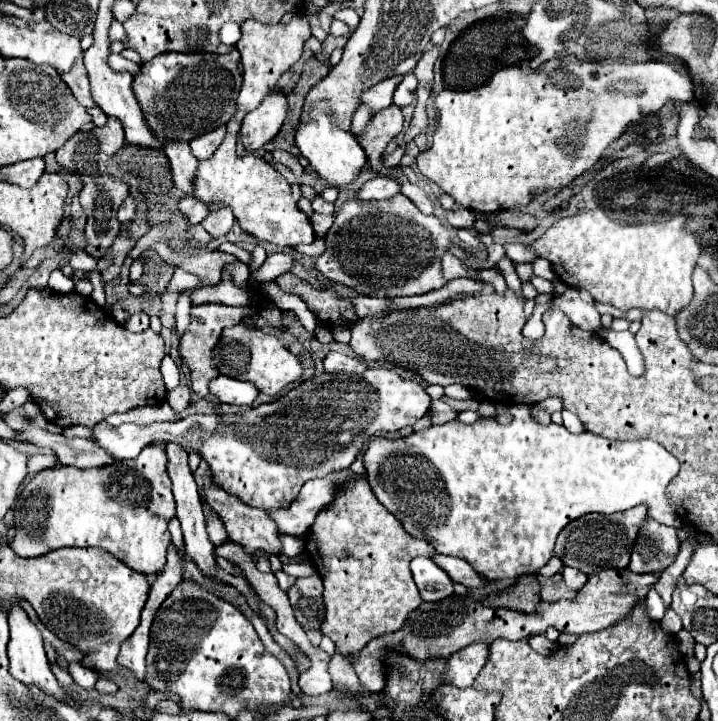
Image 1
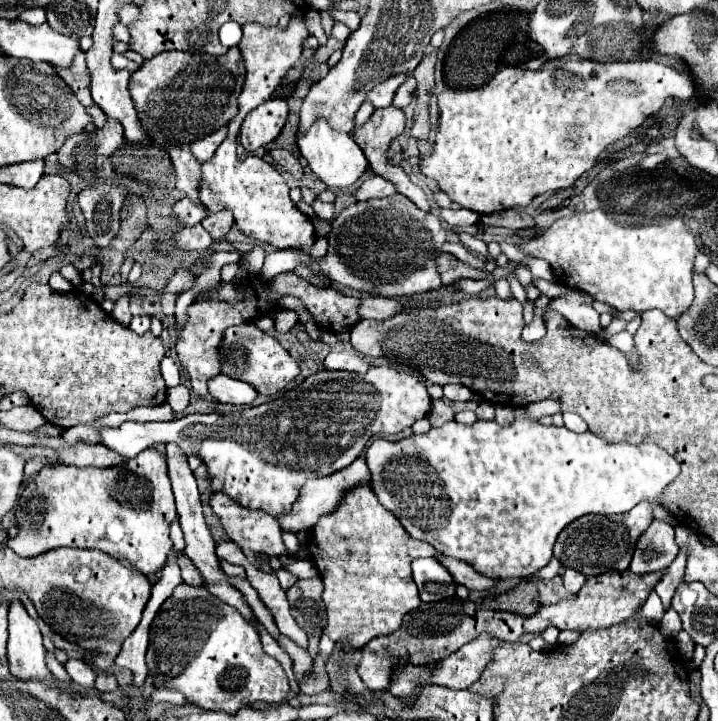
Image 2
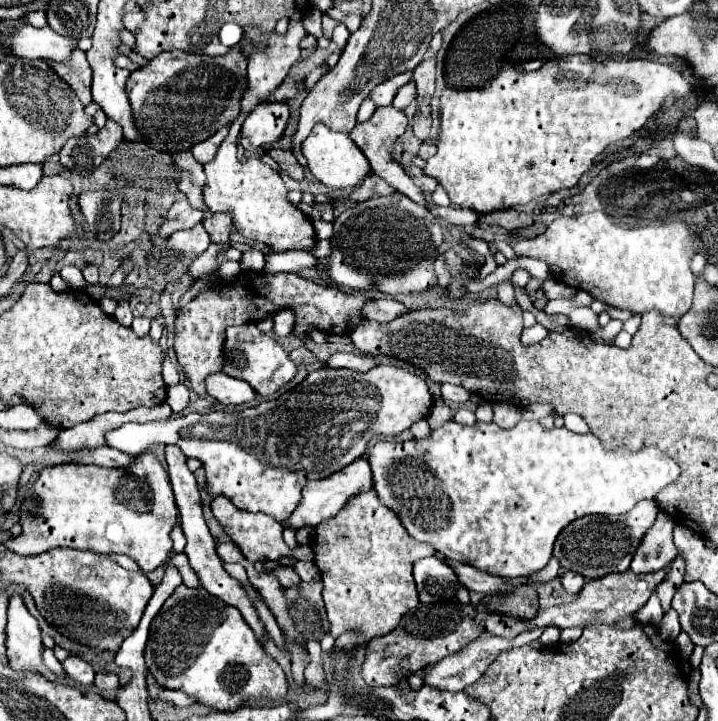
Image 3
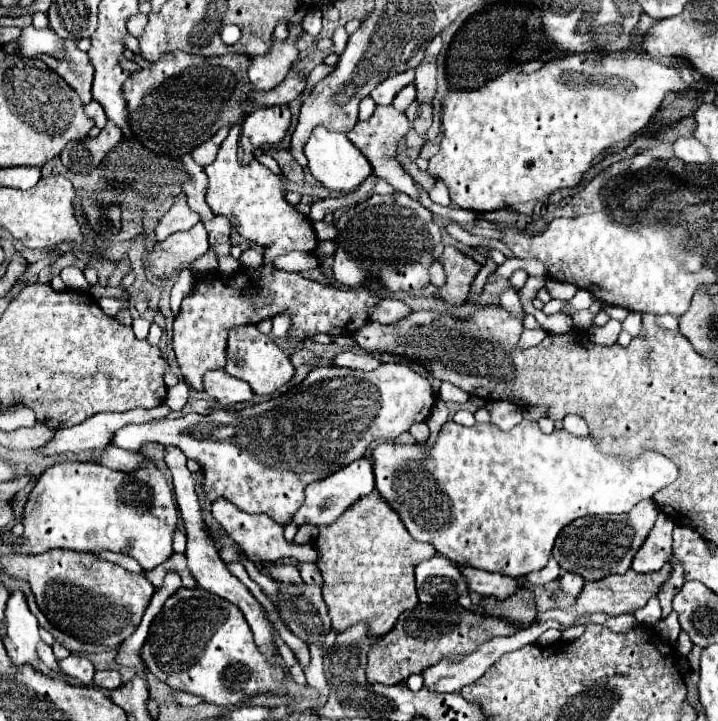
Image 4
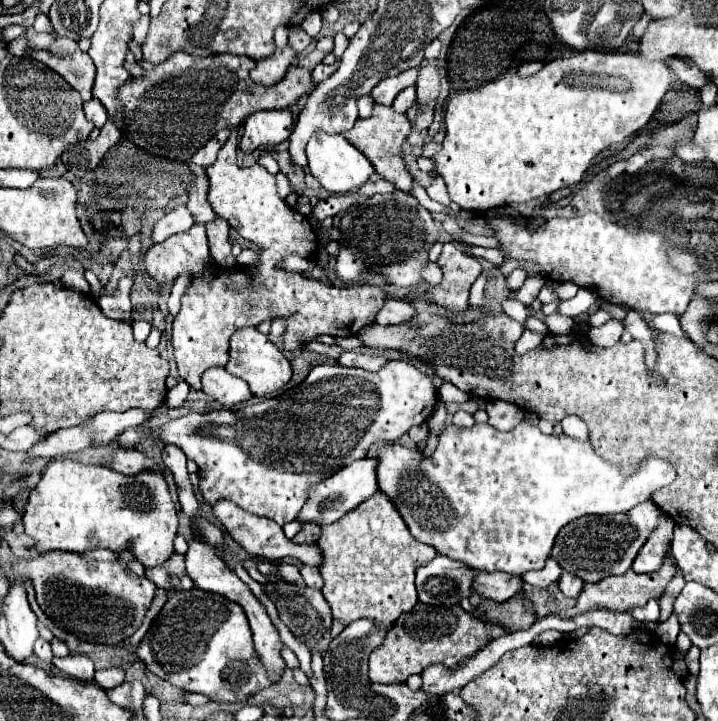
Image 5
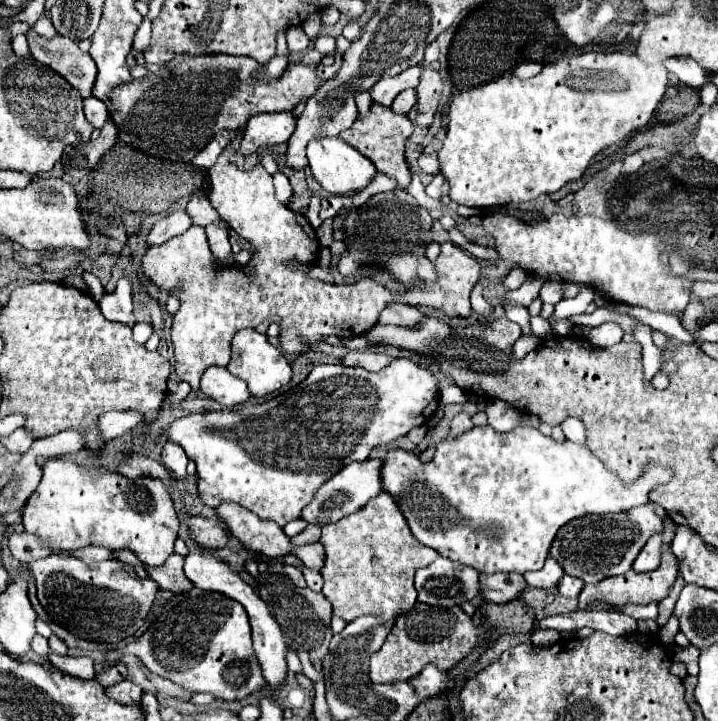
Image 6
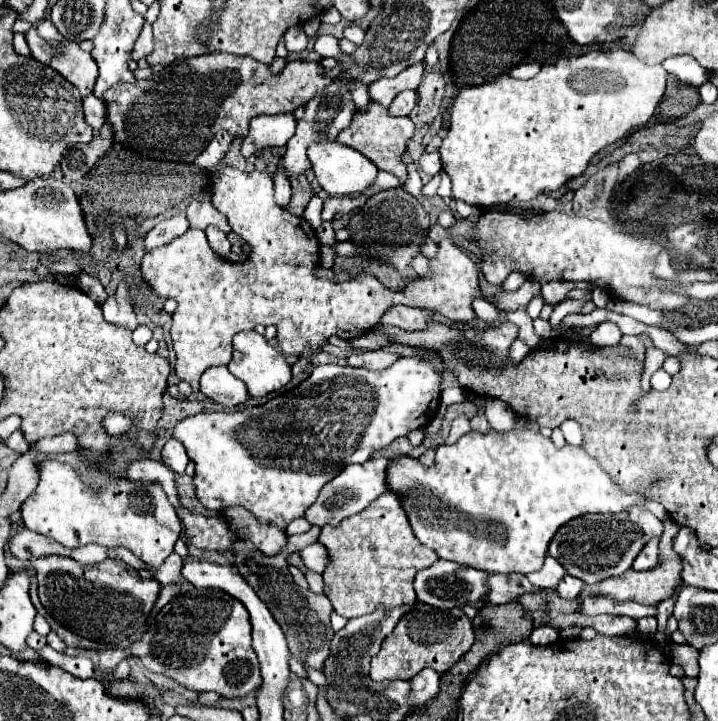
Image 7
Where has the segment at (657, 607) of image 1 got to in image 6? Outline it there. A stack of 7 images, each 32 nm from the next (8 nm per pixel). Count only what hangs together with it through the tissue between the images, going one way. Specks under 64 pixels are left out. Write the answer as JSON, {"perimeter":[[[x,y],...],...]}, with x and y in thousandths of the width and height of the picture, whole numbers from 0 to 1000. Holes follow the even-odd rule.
{"perimeter":[[[905,835],[900,840],[875,840],[869,846],[864,846],[875,854],[880,854],[883,860],[914,860],[916,857],[916,838],[914,835]]]}

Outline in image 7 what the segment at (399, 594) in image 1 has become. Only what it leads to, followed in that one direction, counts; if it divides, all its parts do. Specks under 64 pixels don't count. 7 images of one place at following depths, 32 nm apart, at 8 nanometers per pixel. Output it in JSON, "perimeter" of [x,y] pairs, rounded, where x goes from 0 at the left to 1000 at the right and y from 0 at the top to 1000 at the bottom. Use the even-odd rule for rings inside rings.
{"perimeter":[[[535,682],[510,705],[510,710],[479,718],[471,730],[448,730],[443,752],[451,755],[457,763],[457,785],[448,796],[454,810],[451,824],[462,835],[465,846],[482,860],[490,860],[504,852],[518,852],[526,846],[526,840],[535,840],[538,854],[552,840],[574,840],[579,835],[579,821],[574,813],[579,793],[602,785],[610,777],[610,768],[602,760],[585,755],[574,741],[568,718],[563,716],[557,693],[549,682]]]}

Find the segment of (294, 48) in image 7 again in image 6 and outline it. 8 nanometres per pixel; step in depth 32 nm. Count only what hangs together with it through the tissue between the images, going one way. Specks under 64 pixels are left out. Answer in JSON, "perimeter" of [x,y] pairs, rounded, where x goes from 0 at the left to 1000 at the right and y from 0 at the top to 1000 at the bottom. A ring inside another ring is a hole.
{"perimeter":[[[407,36],[401,39],[401,67],[407,72],[422,71],[429,65],[429,50],[418,36]]]}

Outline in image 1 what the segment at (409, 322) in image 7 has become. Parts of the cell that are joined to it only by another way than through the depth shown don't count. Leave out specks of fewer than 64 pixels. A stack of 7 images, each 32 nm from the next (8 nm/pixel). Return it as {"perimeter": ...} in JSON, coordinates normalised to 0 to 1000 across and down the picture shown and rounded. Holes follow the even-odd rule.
{"perimeter":[[[490,408],[490,411],[482,411],[487,413],[496,436],[501,441],[510,441],[510,438],[535,438],[543,433],[540,427],[540,416],[529,416],[529,413],[513,413],[513,411],[504,411],[504,408]]]}

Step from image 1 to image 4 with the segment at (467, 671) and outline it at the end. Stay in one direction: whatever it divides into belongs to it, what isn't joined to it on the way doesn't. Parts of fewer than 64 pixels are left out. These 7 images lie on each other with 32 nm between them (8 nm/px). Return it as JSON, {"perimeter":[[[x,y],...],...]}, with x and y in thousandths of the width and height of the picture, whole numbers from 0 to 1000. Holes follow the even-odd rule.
{"perimeter":[[[766,860],[763,865],[741,865],[738,871],[730,871],[730,874],[719,877],[719,882],[710,882],[710,885],[682,885],[682,888],[671,890],[663,902],[646,907],[646,910],[638,913],[638,915],[613,915],[610,921],[604,921],[604,924],[599,924],[599,926],[591,929],[591,935],[588,935],[591,951],[593,951],[596,957],[607,957],[607,960],[641,960],[646,951],[660,949],[702,904],[710,904],[710,902],[719,902],[719,899],[724,899],[724,896],[733,896],[733,893],[747,890],[747,888],[752,885],[752,879],[755,879],[758,874],[763,874],[763,871],[786,874],[786,871],[780,871],[780,865],[774,865],[774,863],[769,863],[769,860]]]}

